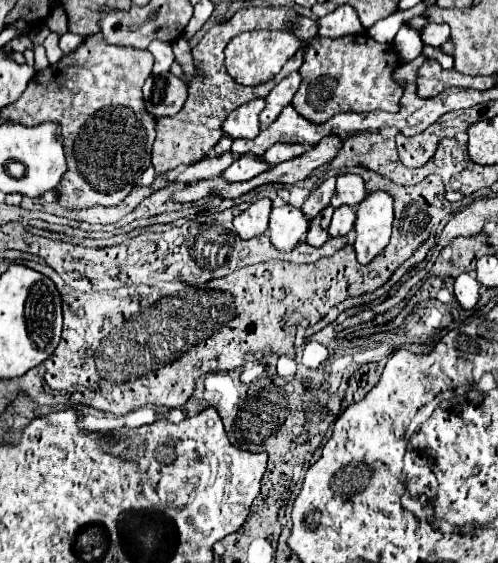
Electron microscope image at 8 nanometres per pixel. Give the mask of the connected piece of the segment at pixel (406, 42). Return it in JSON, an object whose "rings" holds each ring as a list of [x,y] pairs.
{"rings":[[[402,26],[402,28],[398,30],[392,46],[394,46],[400,62],[414,60],[414,58],[422,52],[422,48],[424,48],[418,30],[412,30],[412,28],[408,28],[408,26]]]}

